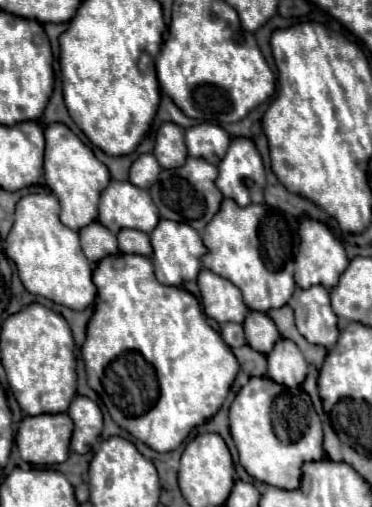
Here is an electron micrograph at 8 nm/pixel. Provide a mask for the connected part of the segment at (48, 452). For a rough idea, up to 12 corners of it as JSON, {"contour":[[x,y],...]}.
{"contour":[[67,414],[27,416],[17,448],[35,466],[69,456]]}

